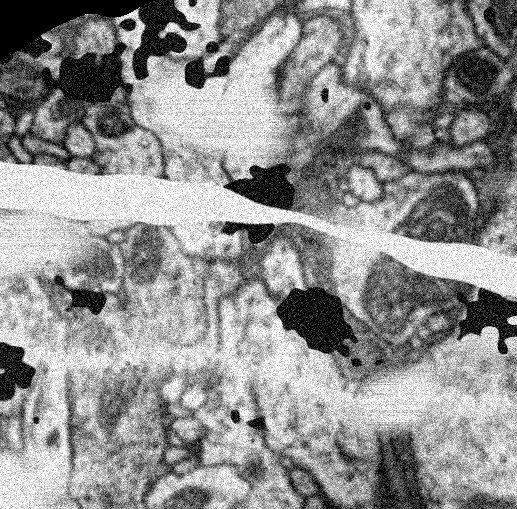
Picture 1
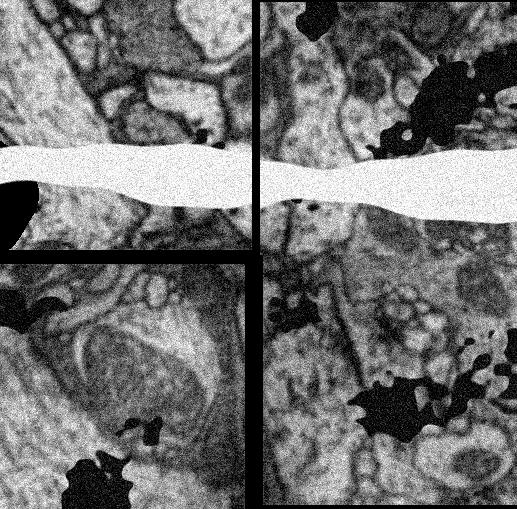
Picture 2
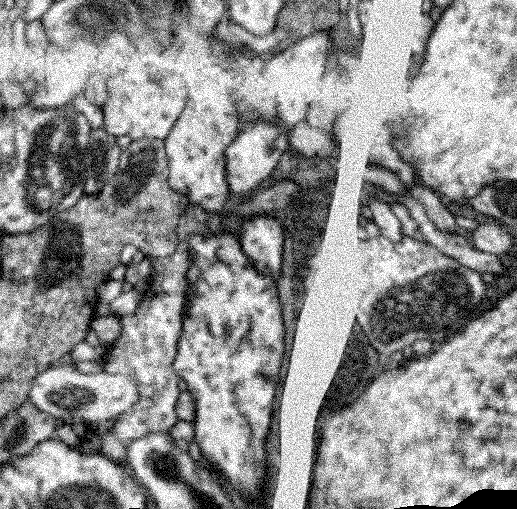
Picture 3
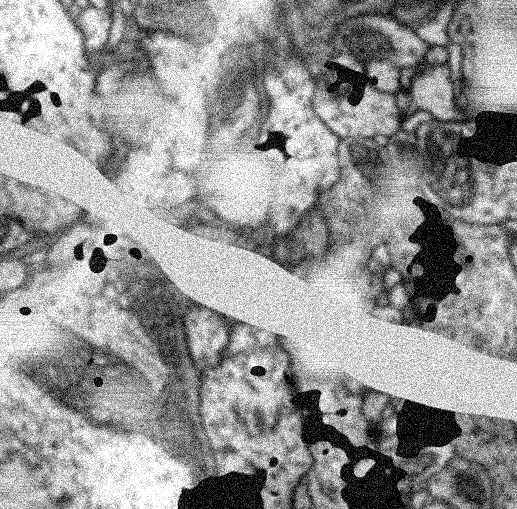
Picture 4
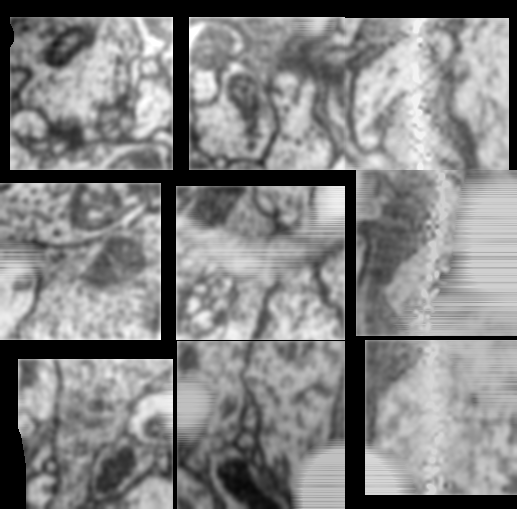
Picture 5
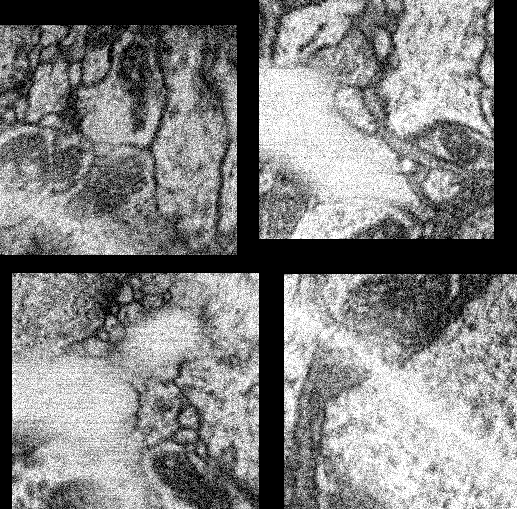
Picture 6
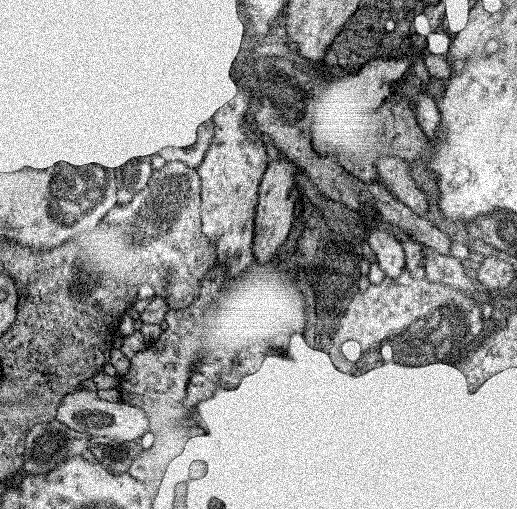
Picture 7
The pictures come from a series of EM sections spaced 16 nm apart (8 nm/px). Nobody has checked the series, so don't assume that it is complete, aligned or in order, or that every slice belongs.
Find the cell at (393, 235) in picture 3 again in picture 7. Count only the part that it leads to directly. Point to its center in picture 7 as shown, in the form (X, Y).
(390, 255)

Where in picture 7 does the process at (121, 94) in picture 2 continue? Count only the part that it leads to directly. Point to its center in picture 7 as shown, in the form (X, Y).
(428, 114)

